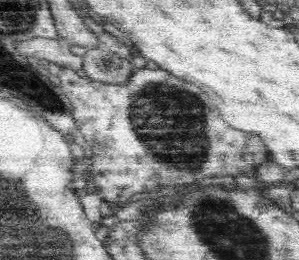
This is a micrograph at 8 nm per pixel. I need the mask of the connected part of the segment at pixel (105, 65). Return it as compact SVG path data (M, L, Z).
M103 46L87 49L83 60L87 76L104 83L127 84L137 70L130 58L122 57Z

